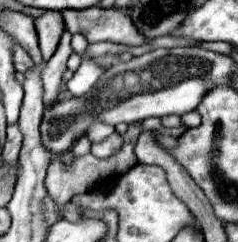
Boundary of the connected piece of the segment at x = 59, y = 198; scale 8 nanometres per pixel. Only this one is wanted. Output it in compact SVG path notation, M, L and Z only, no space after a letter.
M131 123L127 133L123 135L123 147L111 155L109 159L99 159L95 155L83 155L83 157L75 157L71 165L65 165L63 163L63 155L55 155L53 161L49 163L49 169L47 169L47 179L45 179L45 185L47 185L47 191L49 195L55 199L57 214L59 219L63 218L63 205L73 197L73 195L81 195L81 193L87 193L89 191L89 179L91 179L91 189L99 187L99 183L103 183L107 177L115 177L115 175L121 175L121 173L127 173L135 163L137 163L137 157L133 153L135 149L135 143L137 143L137 137L139 137L141 129L139 129L139 123Z

